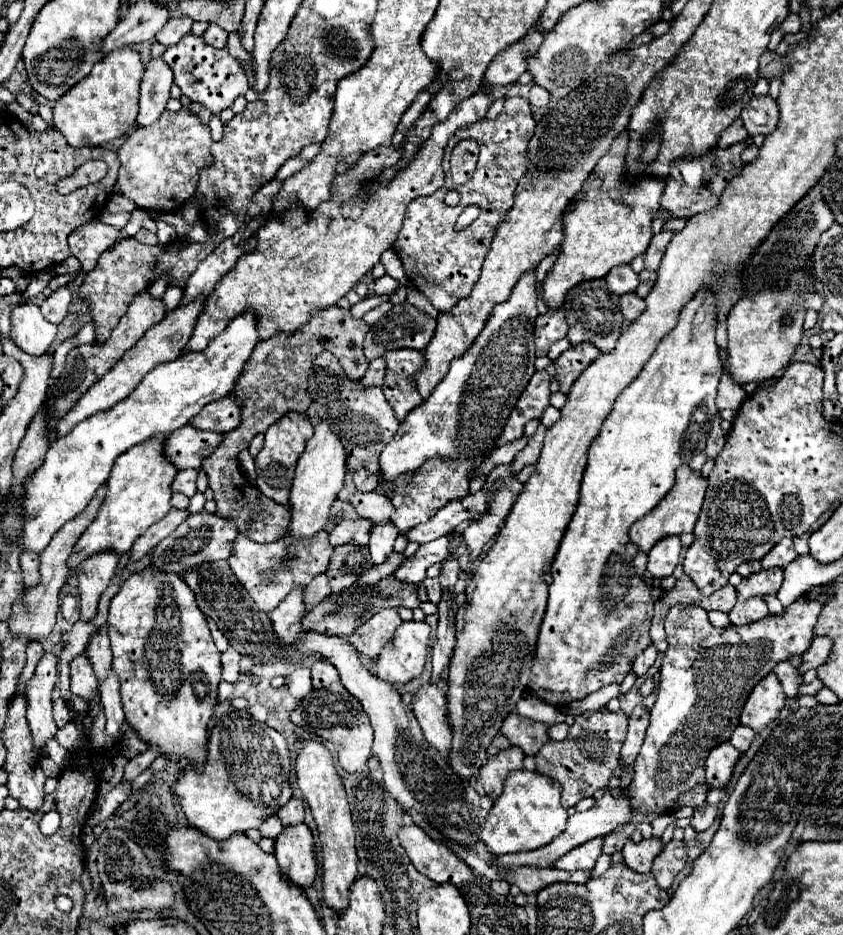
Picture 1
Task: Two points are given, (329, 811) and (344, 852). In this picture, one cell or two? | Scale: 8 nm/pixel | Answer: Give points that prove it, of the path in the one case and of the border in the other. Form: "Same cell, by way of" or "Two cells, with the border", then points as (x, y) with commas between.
Same cell, by way of (329, 834)

